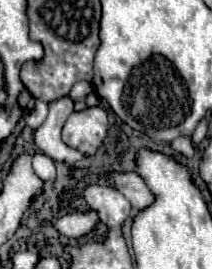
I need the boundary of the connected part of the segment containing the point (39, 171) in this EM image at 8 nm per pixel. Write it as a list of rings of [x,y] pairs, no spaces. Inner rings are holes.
[[[35,154],[33,156],[33,170],[41,180],[53,180],[55,178],[55,164],[49,156],[45,154]]]

